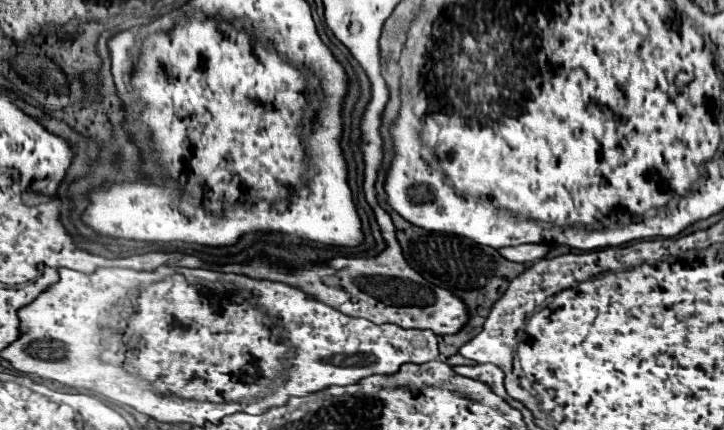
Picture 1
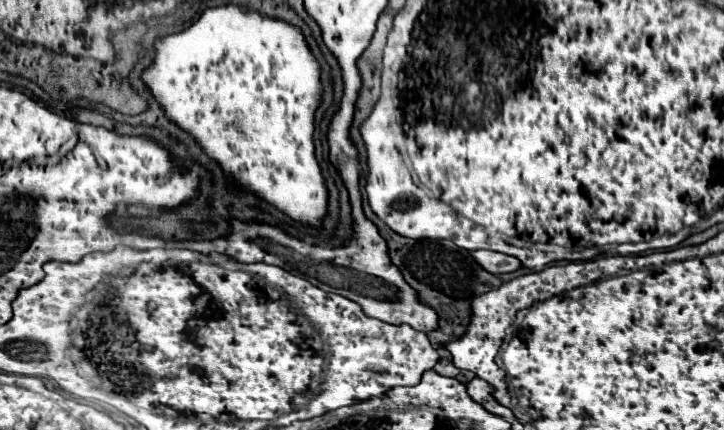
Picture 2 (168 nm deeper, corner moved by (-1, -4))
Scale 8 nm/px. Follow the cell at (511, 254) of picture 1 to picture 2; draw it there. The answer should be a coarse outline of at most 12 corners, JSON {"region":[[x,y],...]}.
{"region":[[474,251],[474,261],[488,273],[520,269],[516,257],[496,251]]}

